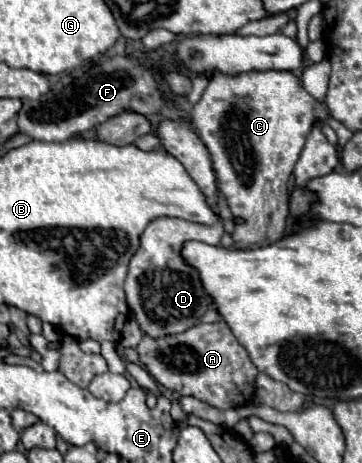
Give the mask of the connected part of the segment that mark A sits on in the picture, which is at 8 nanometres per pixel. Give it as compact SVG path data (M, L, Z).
M224 321L198 323L198 327L192 327L182 335L170 335L170 339L146 339L144 335L136 351L140 355L140 363L160 385L178 391L180 395L196 397L210 407L242 407L254 393L258 369Z

